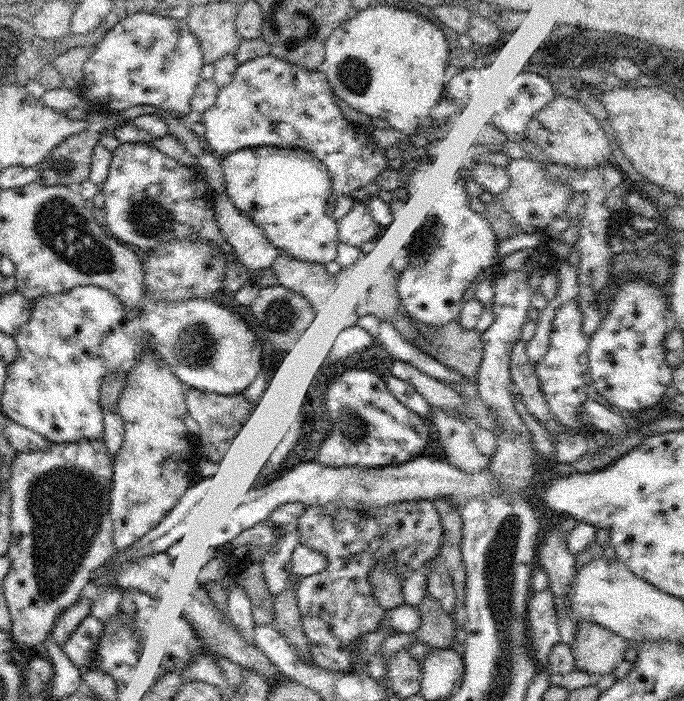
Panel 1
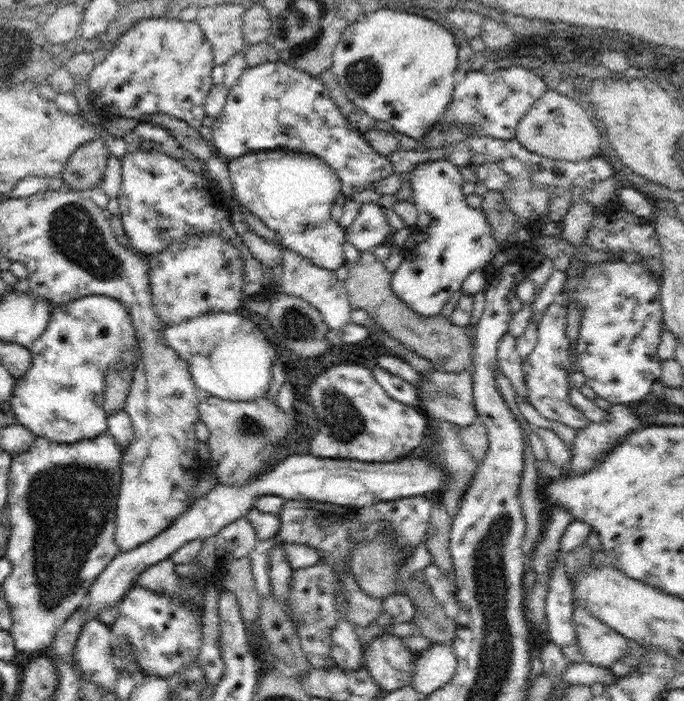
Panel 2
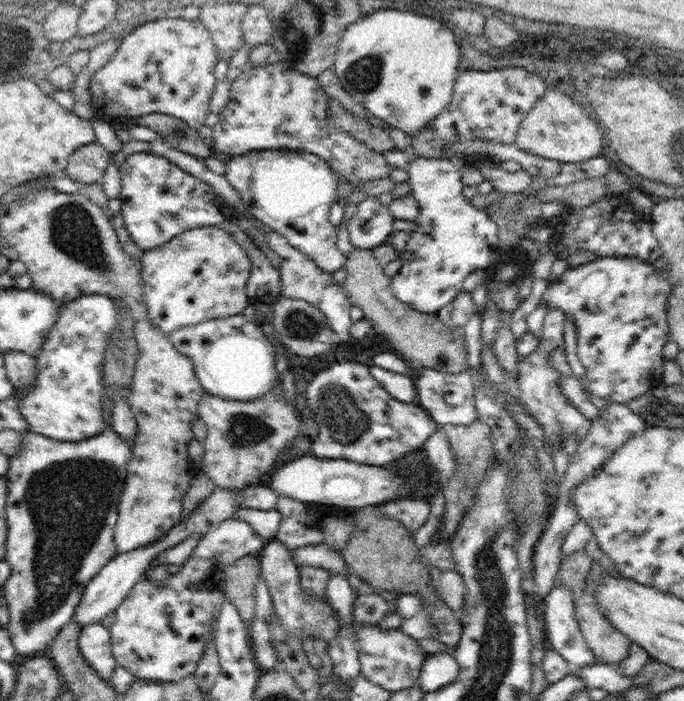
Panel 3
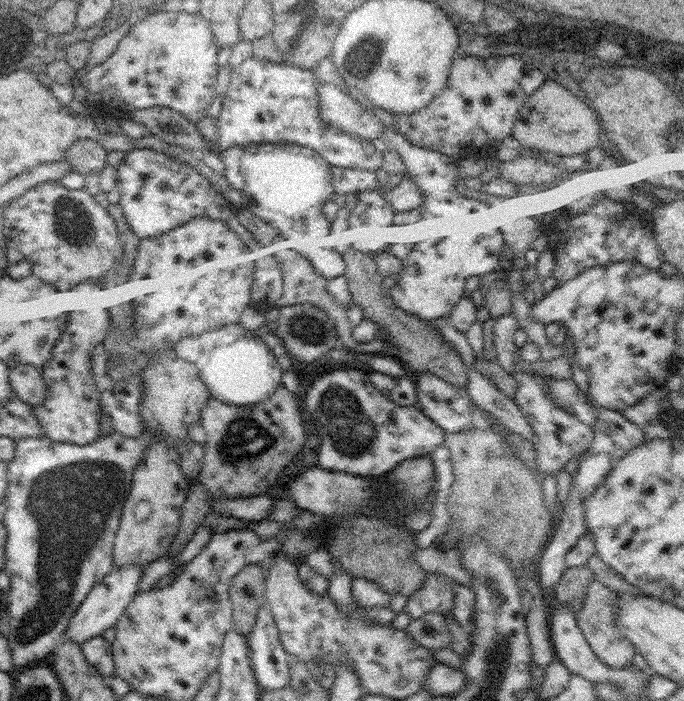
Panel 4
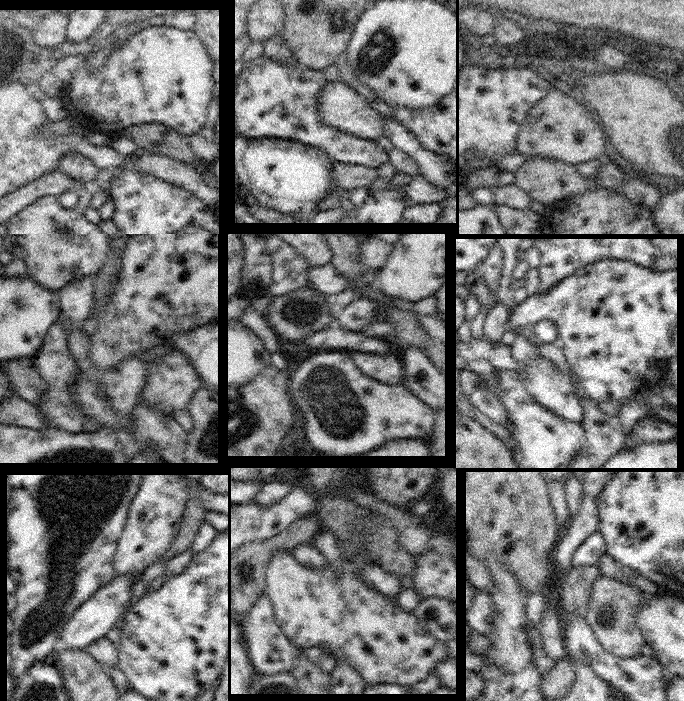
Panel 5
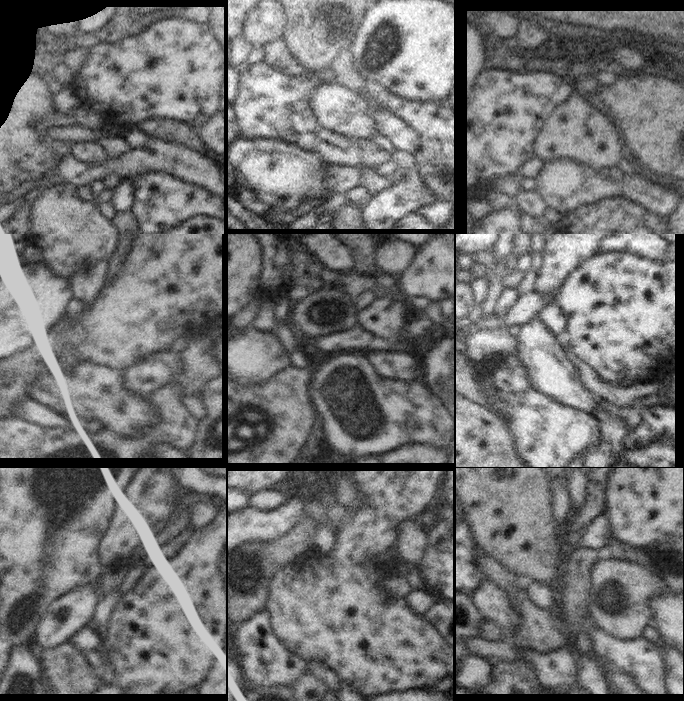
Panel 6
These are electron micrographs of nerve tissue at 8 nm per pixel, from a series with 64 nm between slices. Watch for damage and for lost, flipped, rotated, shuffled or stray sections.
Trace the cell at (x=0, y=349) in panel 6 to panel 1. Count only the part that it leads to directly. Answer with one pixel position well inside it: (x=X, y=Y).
(x=8, y=314)

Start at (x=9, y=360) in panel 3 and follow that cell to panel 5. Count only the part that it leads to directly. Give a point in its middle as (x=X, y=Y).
(x=28, y=384)

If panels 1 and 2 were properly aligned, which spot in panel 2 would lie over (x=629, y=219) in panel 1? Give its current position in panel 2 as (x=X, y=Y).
(x=617, y=212)

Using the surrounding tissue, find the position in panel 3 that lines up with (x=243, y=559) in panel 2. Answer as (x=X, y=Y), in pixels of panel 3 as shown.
(x=243, y=559)

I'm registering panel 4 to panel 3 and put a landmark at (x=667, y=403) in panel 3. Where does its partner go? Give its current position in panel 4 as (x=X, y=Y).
(x=669, y=411)

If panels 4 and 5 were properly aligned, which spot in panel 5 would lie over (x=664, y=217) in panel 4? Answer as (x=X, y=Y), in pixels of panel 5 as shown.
(x=664, y=210)

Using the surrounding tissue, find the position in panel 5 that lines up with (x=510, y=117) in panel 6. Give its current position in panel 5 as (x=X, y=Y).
(x=489, y=113)

